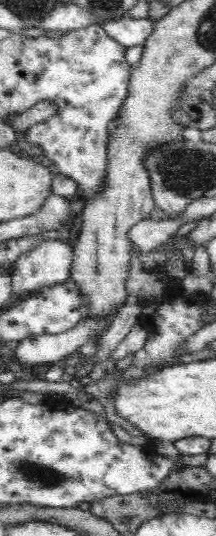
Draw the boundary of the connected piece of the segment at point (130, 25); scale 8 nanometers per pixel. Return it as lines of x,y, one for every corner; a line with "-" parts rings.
128,18
110,21
103,27
105,31
126,47
144,43
155,31
158,18

